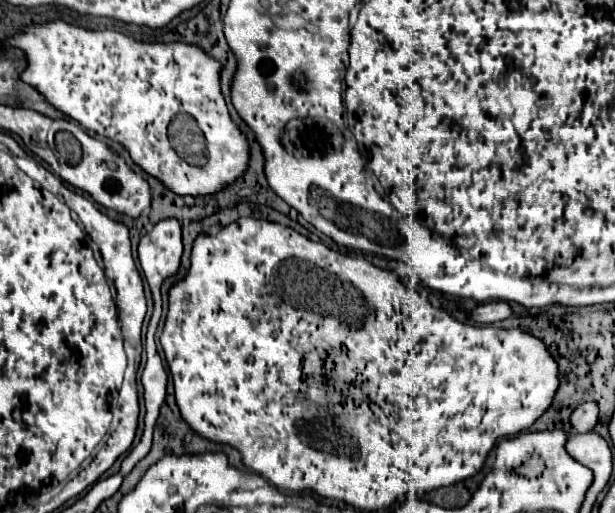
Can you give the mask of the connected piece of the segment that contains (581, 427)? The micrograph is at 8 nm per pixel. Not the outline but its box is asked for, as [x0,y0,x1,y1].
[570,402,598,432]

